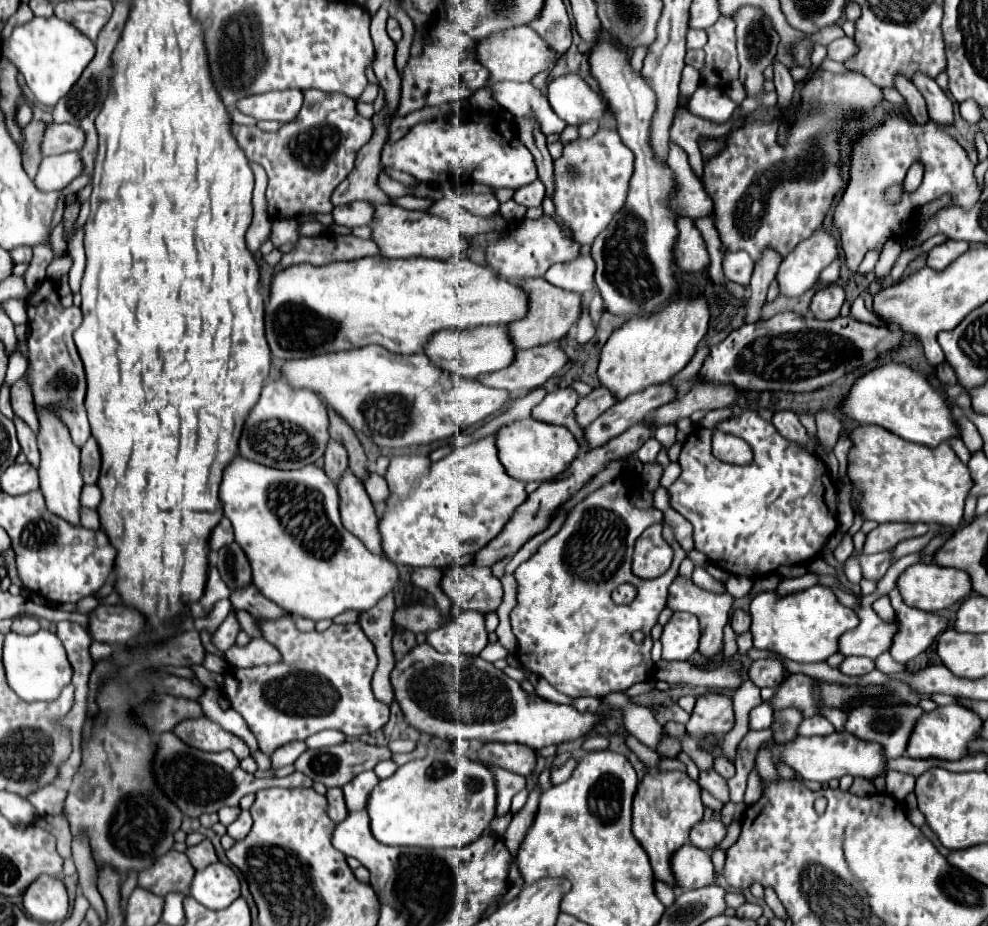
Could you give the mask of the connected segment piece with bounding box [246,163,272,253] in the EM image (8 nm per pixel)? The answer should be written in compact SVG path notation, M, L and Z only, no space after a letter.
M252 163L252 171L256 177L256 185L254 185L254 195L252 195L252 207L254 207L254 219L252 225L248 229L246 235L246 243L248 249L252 253L256 253L260 249L260 245L268 239L270 235L270 227L272 227L272 219L268 217L266 211L266 199L264 199L264 191L266 191L266 173L262 171L262 167L258 167L256 163Z

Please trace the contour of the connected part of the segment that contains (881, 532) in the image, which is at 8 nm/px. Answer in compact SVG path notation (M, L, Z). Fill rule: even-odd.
M882 523L866 535L864 553L872 555L878 551L886 551L896 547L904 539L920 537L930 529L926 523Z

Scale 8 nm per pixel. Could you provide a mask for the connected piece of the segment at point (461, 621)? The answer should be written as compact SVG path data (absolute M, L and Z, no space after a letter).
M464 611L458 619L428 635L430 645L440 653L478 655L488 643L484 615L478 611Z

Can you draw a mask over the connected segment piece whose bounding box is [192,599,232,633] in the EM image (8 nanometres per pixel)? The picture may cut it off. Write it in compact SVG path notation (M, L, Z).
M220 599L220 601L214 603L212 611L210 611L206 617L196 617L196 619L192 621L192 625L196 627L196 631L200 631L200 629L208 629L208 631L212 633L212 631L226 619L230 607L232 607L232 605L230 605L228 599Z

